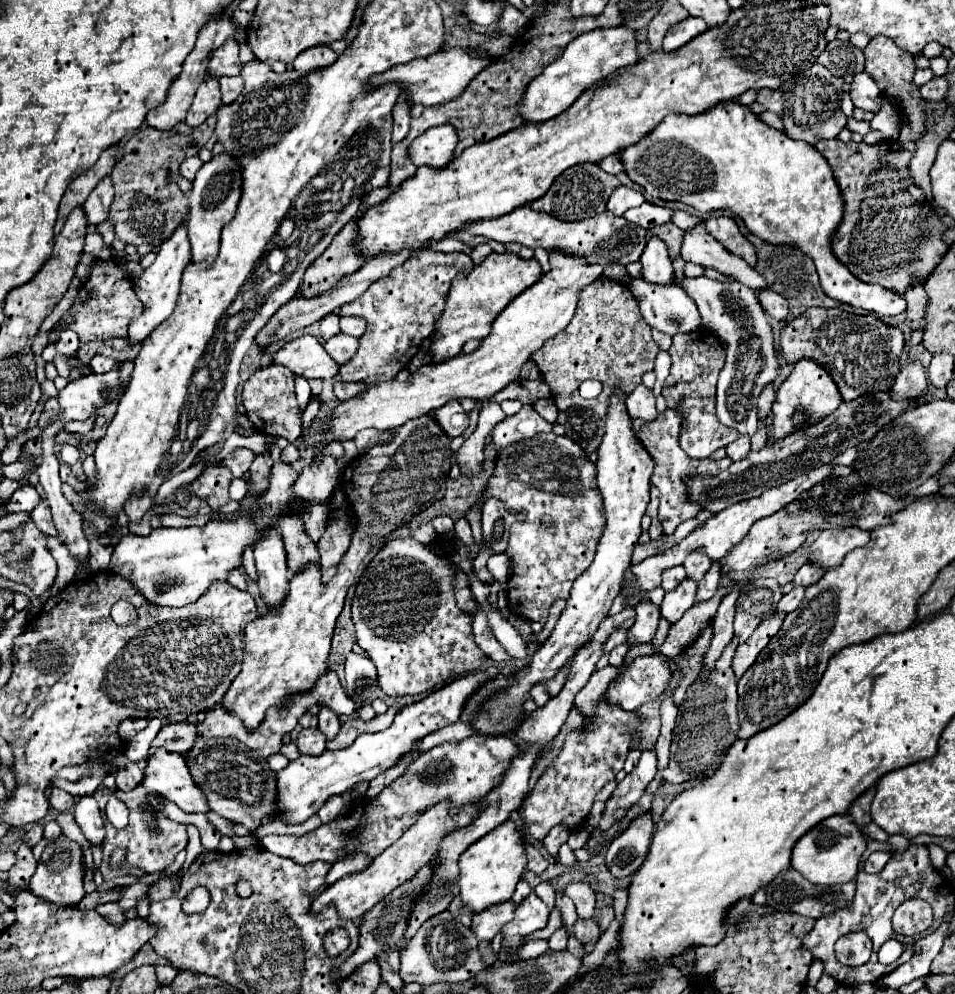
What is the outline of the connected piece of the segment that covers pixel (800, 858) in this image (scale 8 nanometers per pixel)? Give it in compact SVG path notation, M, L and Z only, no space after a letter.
M835 815L825 819L823 823L819 823L817 827L813 827L807 835L799 839L799 843L793 849L791 865L815 885L847 883L855 879L859 871L859 861L865 849L867 849L867 839L863 831L853 823L853 817Z

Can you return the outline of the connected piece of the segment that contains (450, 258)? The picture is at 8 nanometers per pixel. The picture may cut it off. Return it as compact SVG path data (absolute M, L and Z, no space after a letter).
M433 249L415 251L387 277L375 281L359 299L343 305L339 315L363 317L367 329L359 337L355 357L341 365L341 379L347 383L367 385L395 379L395 375L409 365L421 343L433 333L435 319L443 313L443 299L447 297L455 275L471 271L471 267L473 261L465 253L441 253Z

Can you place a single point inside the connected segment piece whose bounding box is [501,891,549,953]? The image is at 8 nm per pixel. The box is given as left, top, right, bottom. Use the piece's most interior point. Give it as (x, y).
(532, 914)

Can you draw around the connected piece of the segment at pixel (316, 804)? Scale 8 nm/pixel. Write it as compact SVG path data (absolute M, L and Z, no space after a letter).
M483 671L469 673L467 677L455 679L453 683L433 691L429 697L421 699L419 703L401 709L393 725L381 733L359 735L355 743L349 745L347 749L323 751L323 755L317 757L301 755L299 759L291 761L283 771L277 773L277 791L279 791L279 809L281 809L279 819L283 819L285 823L303 823L311 815L315 815L331 795L341 795L359 781L375 779L379 773L393 767L401 755L409 753L415 741L421 741L425 735L459 721L467 699L491 679L493 677L489 677Z

